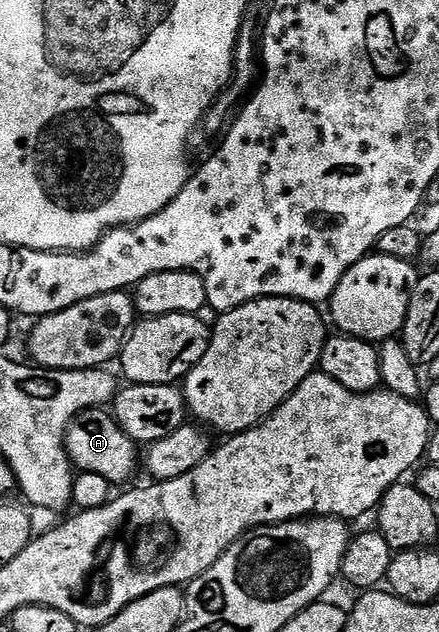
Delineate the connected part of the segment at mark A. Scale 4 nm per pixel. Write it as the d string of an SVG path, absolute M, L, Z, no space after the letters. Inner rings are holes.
M96 407L79 413L67 428L67 454L72 466L79 473L92 473L109 479L112 486L119 487L140 468L141 453L136 442L125 435L122 427L115 422L114 416L106 408Z

